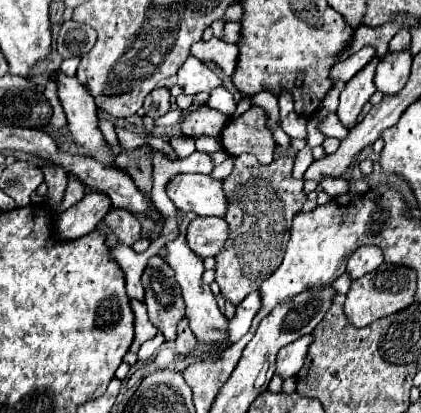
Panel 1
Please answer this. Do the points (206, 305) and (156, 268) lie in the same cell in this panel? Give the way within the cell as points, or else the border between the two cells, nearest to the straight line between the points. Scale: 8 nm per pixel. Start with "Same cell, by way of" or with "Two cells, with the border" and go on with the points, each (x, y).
Two cells, with the border (164, 258), (164, 260), (172, 267), (176, 282), (179, 284), (180, 290), (182, 291), (182, 296), (184, 299), (184, 310), (186, 316)

